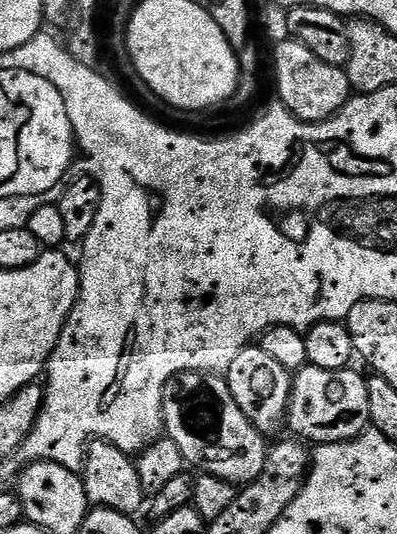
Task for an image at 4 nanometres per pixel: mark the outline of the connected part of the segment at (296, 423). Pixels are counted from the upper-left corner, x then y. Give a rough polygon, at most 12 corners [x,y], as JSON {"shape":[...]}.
{"shape":[[304,366],[287,422],[311,444],[371,426],[367,378]]}

